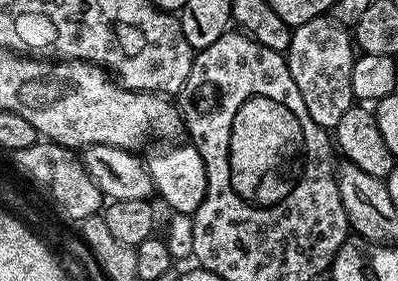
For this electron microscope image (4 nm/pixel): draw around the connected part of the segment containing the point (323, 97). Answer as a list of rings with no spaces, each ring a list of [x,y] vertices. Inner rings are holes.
[[[312,18],[293,28],[285,59],[310,117],[324,130],[333,130],[346,110],[355,104],[351,76],[355,56],[354,41],[349,30],[331,18]]]

